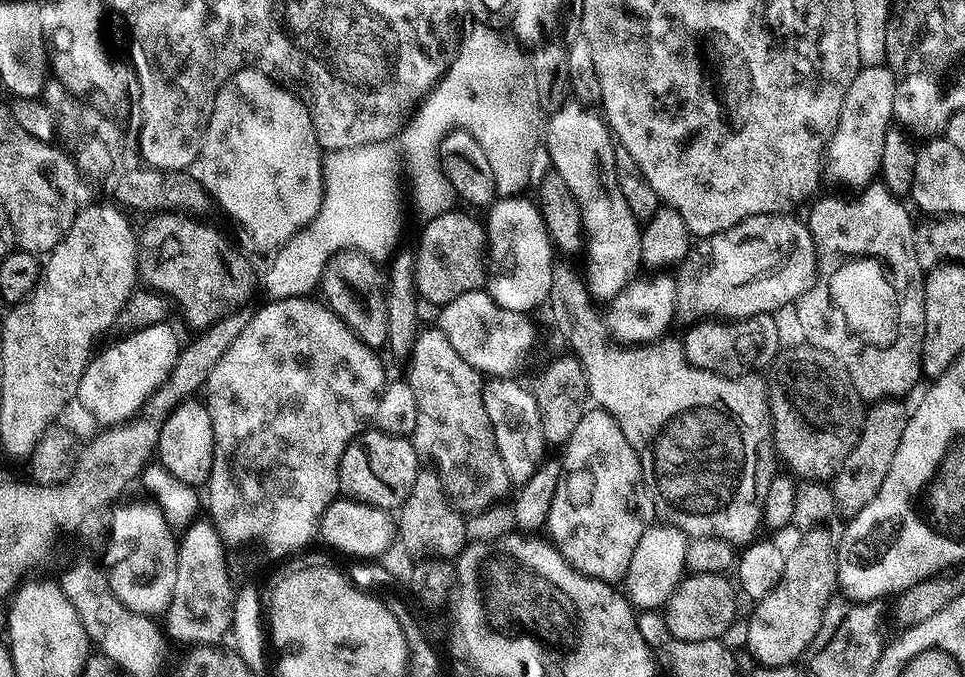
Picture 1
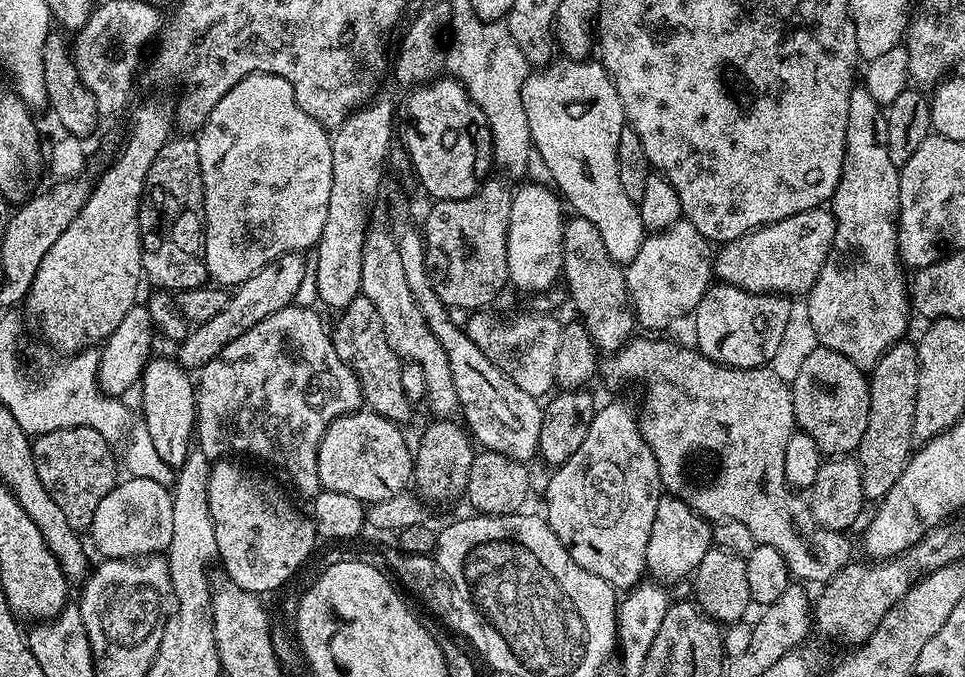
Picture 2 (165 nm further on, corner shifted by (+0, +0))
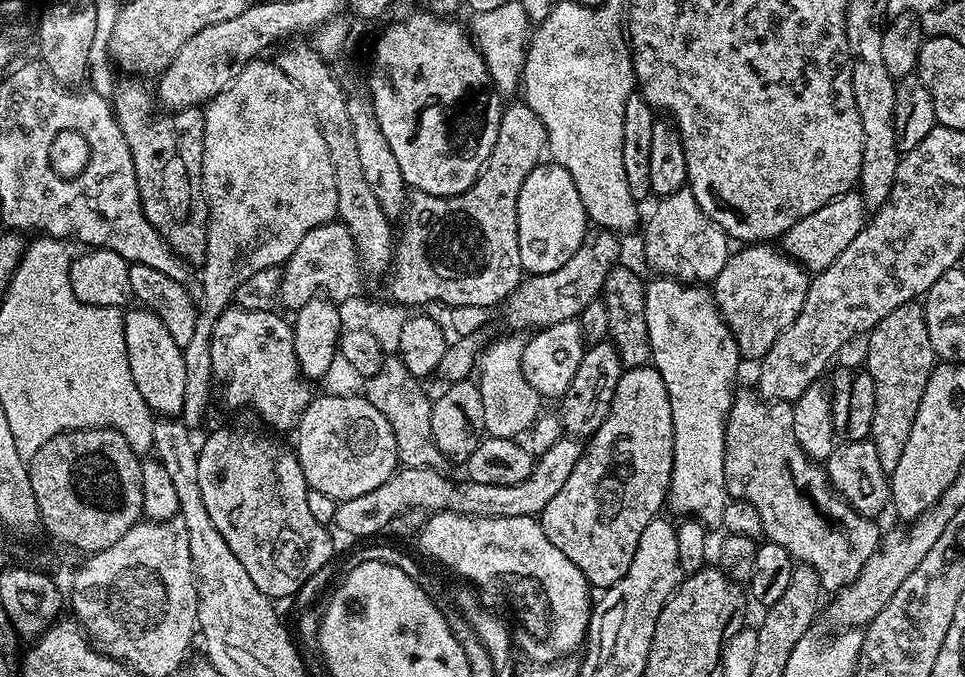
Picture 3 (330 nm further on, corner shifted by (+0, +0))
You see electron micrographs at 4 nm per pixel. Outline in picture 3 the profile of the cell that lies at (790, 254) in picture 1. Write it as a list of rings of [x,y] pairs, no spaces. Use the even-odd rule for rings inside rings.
[[[853,190],[826,202],[822,210],[814,210],[814,214],[806,214],[806,218],[794,222],[794,226],[790,226],[790,230],[783,234],[782,248],[792,259],[804,265],[809,273],[815,274],[826,270],[826,266],[830,266],[830,262],[834,262],[834,258],[838,258],[838,254],[842,254],[842,250],[854,242],[854,238],[858,238],[865,223],[864,197],[859,191]]]

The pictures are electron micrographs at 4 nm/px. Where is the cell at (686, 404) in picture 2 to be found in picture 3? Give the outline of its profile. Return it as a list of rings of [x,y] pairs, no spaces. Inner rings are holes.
[[[737,391],[735,395],[733,395],[732,409],[728,415],[728,421],[724,423],[726,426],[724,484],[728,487],[729,497],[734,500],[750,502],[750,506],[754,506],[754,510],[758,510],[758,514],[762,514],[764,536],[767,537],[771,543],[785,548],[792,556],[793,561],[814,566],[814,570],[818,570],[818,578],[822,582],[825,593],[835,594],[839,592],[841,588],[845,588],[850,582],[854,582],[854,578],[858,578],[858,574],[862,574],[862,566],[866,566],[866,562],[876,553],[876,549],[880,547],[882,528],[876,525],[877,521],[873,519],[873,517],[858,514],[838,493],[833,492],[832,485],[828,483],[827,471],[825,471],[817,461],[812,460],[811,457],[806,455],[800,448],[799,442],[794,436],[793,405],[788,402],[769,402],[757,395],[755,391],[752,392]]]

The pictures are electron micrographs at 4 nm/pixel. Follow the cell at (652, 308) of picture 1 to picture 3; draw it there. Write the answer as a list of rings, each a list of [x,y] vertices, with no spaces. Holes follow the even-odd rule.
[[[685,187],[682,190],[678,190],[674,194],[670,194],[669,196],[659,197],[655,203],[656,209],[649,214],[648,225],[644,228],[644,260],[650,267],[653,268],[654,271],[656,271],[653,273],[659,274],[664,278],[683,280],[685,284],[699,284],[701,286],[707,285],[709,282],[715,280],[718,274],[722,274],[722,266],[726,266],[726,262],[728,261],[728,257],[730,255],[730,247],[728,248],[728,244],[730,245],[730,238],[720,229],[719,226],[716,225],[716,223],[712,221],[712,219],[710,219],[710,217],[704,213],[702,206],[698,206],[698,202],[694,198],[692,191]]]

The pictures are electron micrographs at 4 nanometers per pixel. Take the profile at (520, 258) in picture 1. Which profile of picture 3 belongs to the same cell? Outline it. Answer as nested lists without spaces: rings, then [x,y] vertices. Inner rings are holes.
[[[541,162],[534,170],[530,170],[530,174],[526,174],[526,182],[522,182],[522,194],[518,194],[518,250],[520,266],[525,273],[537,276],[558,270],[558,266],[569,260],[570,254],[584,245],[589,232],[590,221],[582,206],[582,198],[578,198],[578,186],[574,186],[574,178],[570,178],[562,166]]]

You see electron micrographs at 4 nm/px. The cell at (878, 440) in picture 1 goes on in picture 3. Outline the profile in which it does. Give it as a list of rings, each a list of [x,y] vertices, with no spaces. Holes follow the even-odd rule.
[[[923,303],[903,304],[898,306],[898,310],[890,310],[890,314],[886,314],[886,318],[882,318],[882,322],[878,322],[867,333],[867,340],[866,370],[870,378],[874,378],[876,387],[870,439],[878,450],[878,462],[882,462],[882,470],[890,474],[906,450],[906,441],[910,438],[910,430],[914,430],[914,418],[922,402],[922,390],[926,390],[926,382],[938,363],[934,346],[930,346]]]

